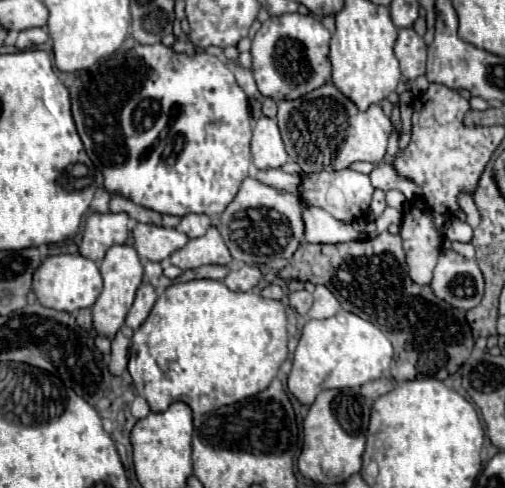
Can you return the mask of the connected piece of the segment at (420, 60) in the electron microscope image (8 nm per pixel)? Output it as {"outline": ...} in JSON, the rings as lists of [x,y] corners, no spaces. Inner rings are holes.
{"outline":[[[400,29],[398,39],[394,43],[394,55],[400,61],[402,75],[412,81],[426,71],[426,43],[422,37],[412,29]]]}

